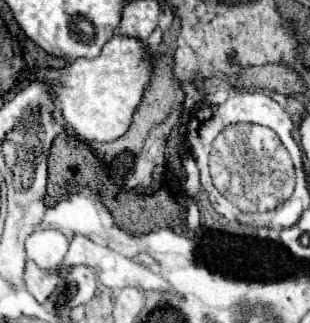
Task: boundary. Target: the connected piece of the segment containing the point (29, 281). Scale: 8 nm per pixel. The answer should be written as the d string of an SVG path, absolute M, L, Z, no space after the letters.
M33 260L27 262L27 268L25 268L25 284L27 284L27 290L39 300L39 302L45 302L47 296L55 290L55 286L59 284L59 276L55 270L43 270L39 268Z

